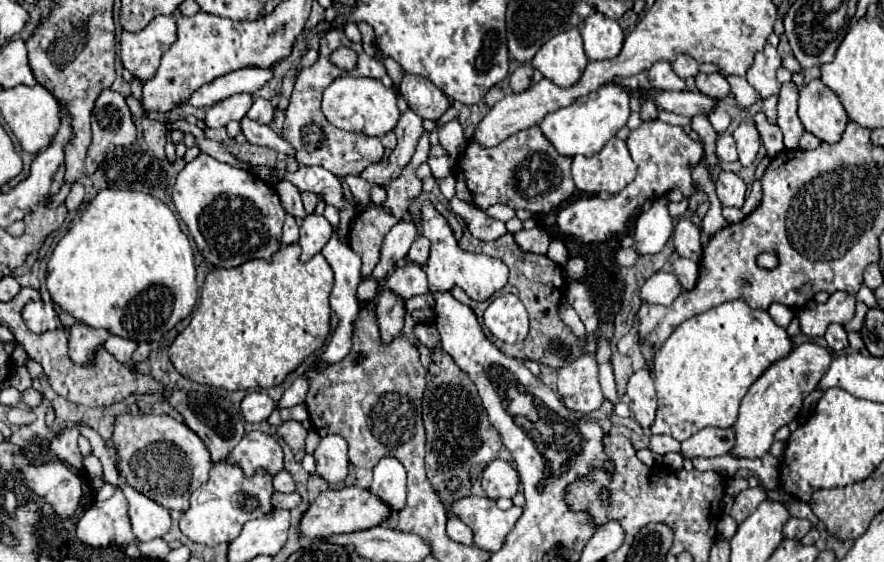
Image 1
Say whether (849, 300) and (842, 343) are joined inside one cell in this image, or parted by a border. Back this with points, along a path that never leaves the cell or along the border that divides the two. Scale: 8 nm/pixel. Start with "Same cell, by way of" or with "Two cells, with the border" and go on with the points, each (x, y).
Two cells, with the border (824, 336), (827, 332), (828, 326), (831, 325), (831, 323), (838, 323), (844, 326)

